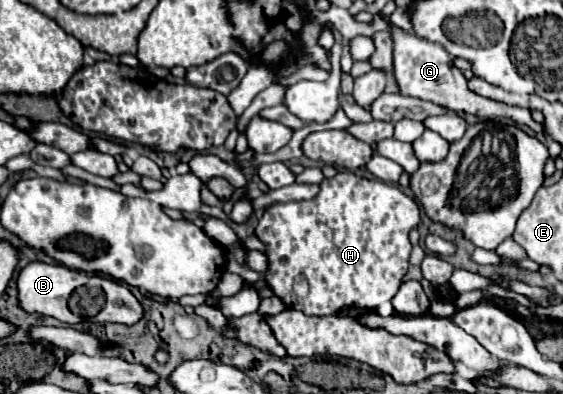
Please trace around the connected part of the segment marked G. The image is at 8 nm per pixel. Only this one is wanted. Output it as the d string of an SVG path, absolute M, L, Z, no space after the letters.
M386 18L386 24L388 24L392 40L394 40L394 78L396 78L398 86L400 86L402 94L414 96L414 98L422 98L422 100L430 100L430 102L446 106L448 110L454 110L454 112L468 112L468 114L482 116L482 118L498 118L498 116L510 118L516 124L526 124L536 134L544 134L546 136L544 126L532 120L530 110L516 108L516 106L506 106L502 102L494 102L490 98L482 98L478 94L470 94L470 88L466 86L466 78L464 78L462 70L458 70L452 64L452 56L440 44L422 40L422 38L410 34L410 32L400 30L398 26L394 26L390 22L390 18Z

